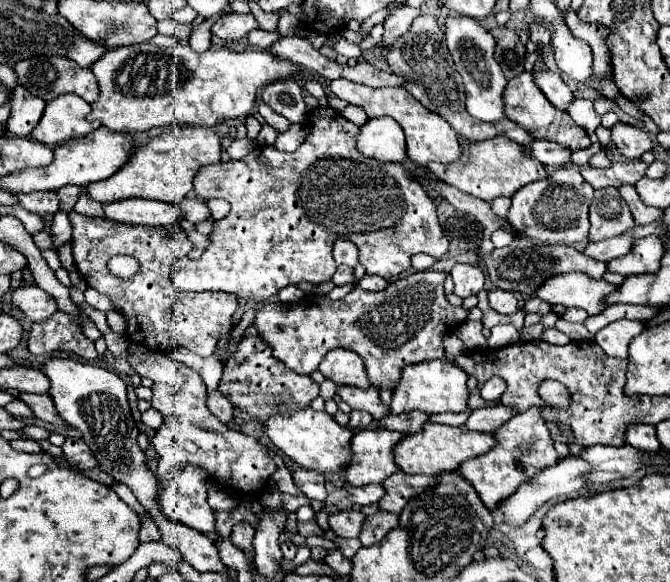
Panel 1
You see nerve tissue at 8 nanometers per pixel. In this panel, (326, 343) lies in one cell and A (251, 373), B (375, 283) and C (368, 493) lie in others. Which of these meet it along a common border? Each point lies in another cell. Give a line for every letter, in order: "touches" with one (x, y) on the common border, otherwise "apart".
A: touches (280, 360)
B: touches (372, 291)
C: apart

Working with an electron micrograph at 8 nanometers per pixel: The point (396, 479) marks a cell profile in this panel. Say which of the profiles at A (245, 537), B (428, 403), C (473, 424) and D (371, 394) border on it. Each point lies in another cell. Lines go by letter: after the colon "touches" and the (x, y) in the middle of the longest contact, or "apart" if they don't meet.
A: apart
B: apart
C: apart
D: apart

